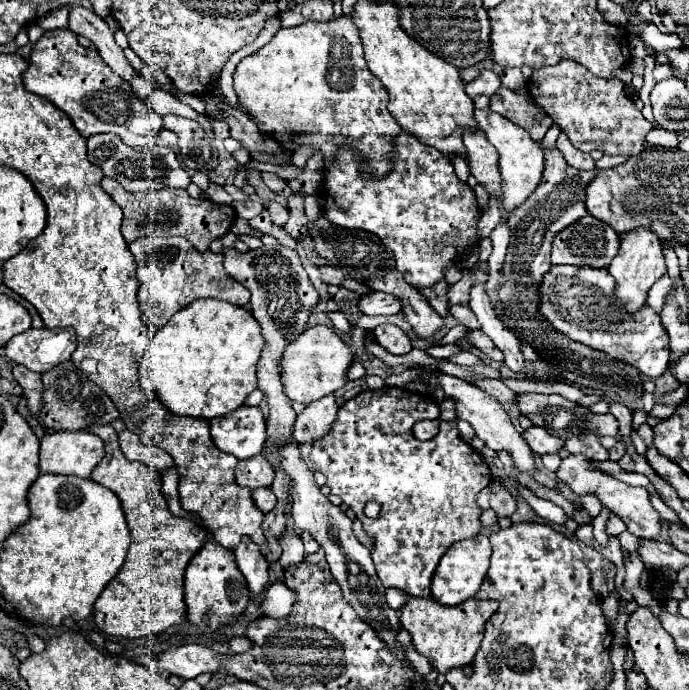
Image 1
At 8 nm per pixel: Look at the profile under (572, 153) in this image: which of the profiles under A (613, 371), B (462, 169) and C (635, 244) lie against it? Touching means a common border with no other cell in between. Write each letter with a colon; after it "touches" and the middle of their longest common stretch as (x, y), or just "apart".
A: touches (566, 161)
B: apart
C: apart

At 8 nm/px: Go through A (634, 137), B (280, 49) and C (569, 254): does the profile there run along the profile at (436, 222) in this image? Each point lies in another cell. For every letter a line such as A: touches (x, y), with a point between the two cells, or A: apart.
A: apart
B: touches (361, 159)
C: apart

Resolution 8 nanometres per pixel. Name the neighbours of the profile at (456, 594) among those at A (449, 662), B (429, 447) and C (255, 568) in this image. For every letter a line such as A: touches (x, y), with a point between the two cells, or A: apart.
A: touches (449, 606)
B: touches (441, 559)
C: apart

